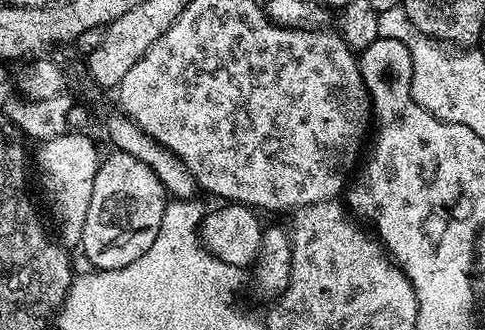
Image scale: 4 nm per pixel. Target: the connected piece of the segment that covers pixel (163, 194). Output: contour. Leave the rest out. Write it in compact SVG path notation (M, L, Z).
M114 150L111 153L96 170L96 182L92 182L92 202L88 206L88 218L84 218L80 245L80 251L98 270L136 262L136 258L152 246L156 234L160 234L160 222L164 222L164 210L168 203L166 187L148 165L140 162L140 158L132 158L132 154L127 152Z

